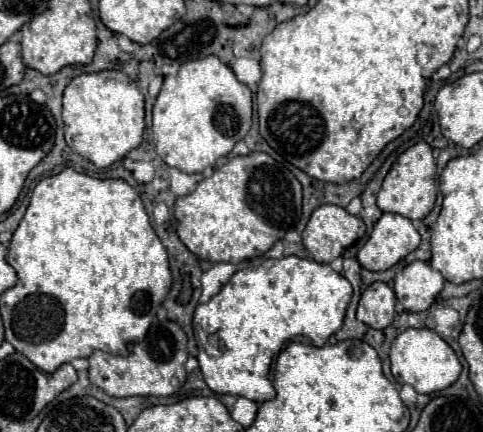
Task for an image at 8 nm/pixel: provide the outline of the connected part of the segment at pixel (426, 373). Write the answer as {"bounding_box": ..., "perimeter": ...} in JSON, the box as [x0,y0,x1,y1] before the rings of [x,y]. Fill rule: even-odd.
{"bounding_box":[389,328,461,394],"perimeter":[[[407,328],[391,344],[389,360],[391,372],[399,384],[413,386],[419,394],[433,394],[451,386],[461,374],[461,362],[453,348],[433,330]]]}

